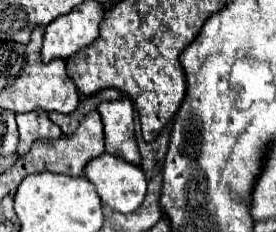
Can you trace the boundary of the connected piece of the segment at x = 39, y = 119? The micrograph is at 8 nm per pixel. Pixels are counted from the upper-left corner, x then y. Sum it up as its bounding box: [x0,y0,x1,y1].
[16,110,62,154]

